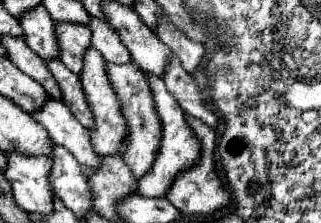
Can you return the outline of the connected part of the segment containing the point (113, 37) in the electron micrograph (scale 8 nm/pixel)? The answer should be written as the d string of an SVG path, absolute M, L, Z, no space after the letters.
M92 18L90 30L92 30L92 46L102 52L106 62L112 62L112 64L128 64L130 62L130 58L132 58L130 52L122 44L118 32L114 32L114 28L110 28L108 22Z

